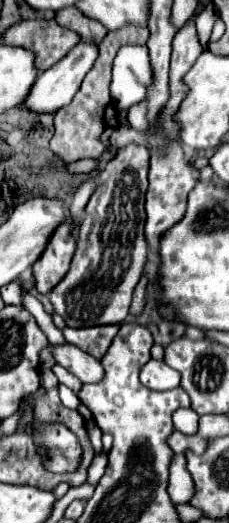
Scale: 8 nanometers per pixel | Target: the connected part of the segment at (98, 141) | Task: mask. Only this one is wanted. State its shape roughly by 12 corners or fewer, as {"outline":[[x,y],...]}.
{"outline":[[128,25],[100,43],[94,69],[54,115],[50,149],[62,161],[96,159],[118,127],[112,61],[146,45]]}

